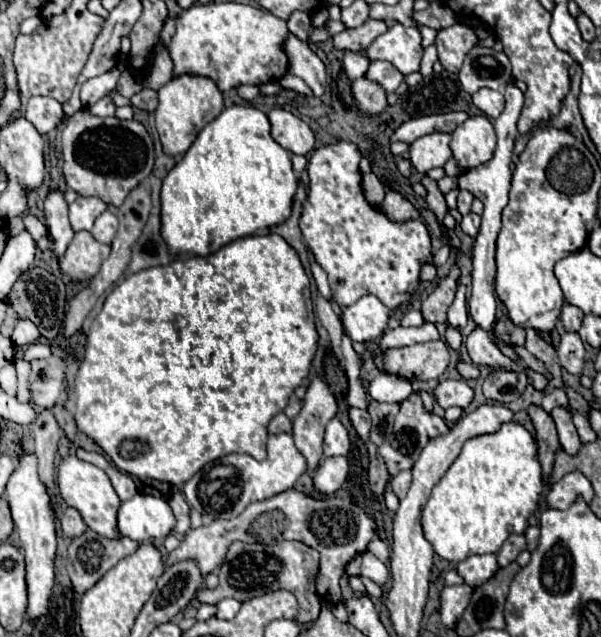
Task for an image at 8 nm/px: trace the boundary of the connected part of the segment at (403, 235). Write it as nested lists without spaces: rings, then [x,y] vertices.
[[[336,141],[318,147],[312,153],[308,163],[308,199],[302,203],[302,215],[298,219],[298,225],[308,249],[316,257],[318,265],[326,271],[334,301],[340,307],[348,307],[364,295],[376,295],[386,307],[394,309],[400,303],[408,301],[410,295],[418,289],[422,265],[432,263],[430,235],[420,219],[390,221],[380,207],[372,207],[366,201],[362,191],[362,175],[358,169],[360,157],[362,153],[358,151],[358,145],[350,141]]]

